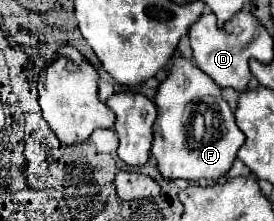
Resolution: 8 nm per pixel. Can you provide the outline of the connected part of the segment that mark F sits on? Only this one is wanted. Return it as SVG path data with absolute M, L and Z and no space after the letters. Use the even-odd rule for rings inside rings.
M181 54L171 56L171 70L167 78L159 84L155 94L157 106L157 120L153 126L153 148L151 154L157 158L157 168L165 178L185 178L197 182L199 178L221 178L233 164L237 150L241 148L245 136L235 124L233 110L221 98L221 88L203 74L191 60L183 58ZM197 102L205 104L205 130L197 136L185 124L185 110L187 106L195 106ZM181 114L181 116L179 116Z

